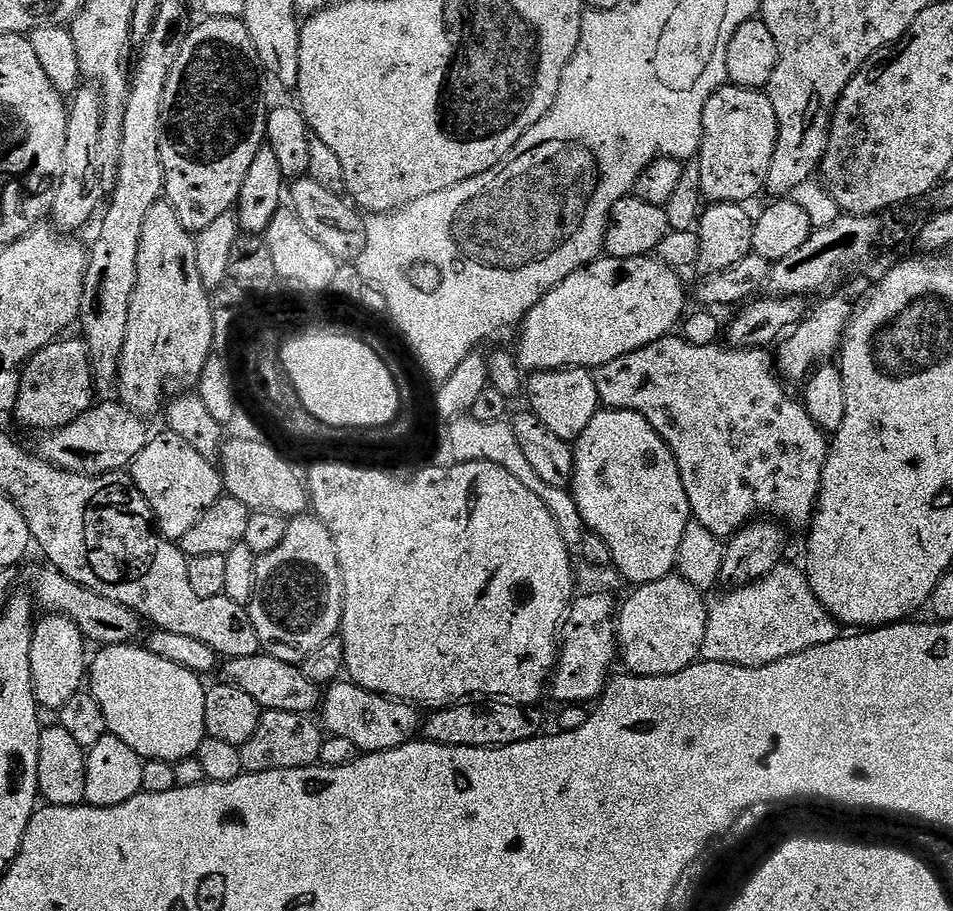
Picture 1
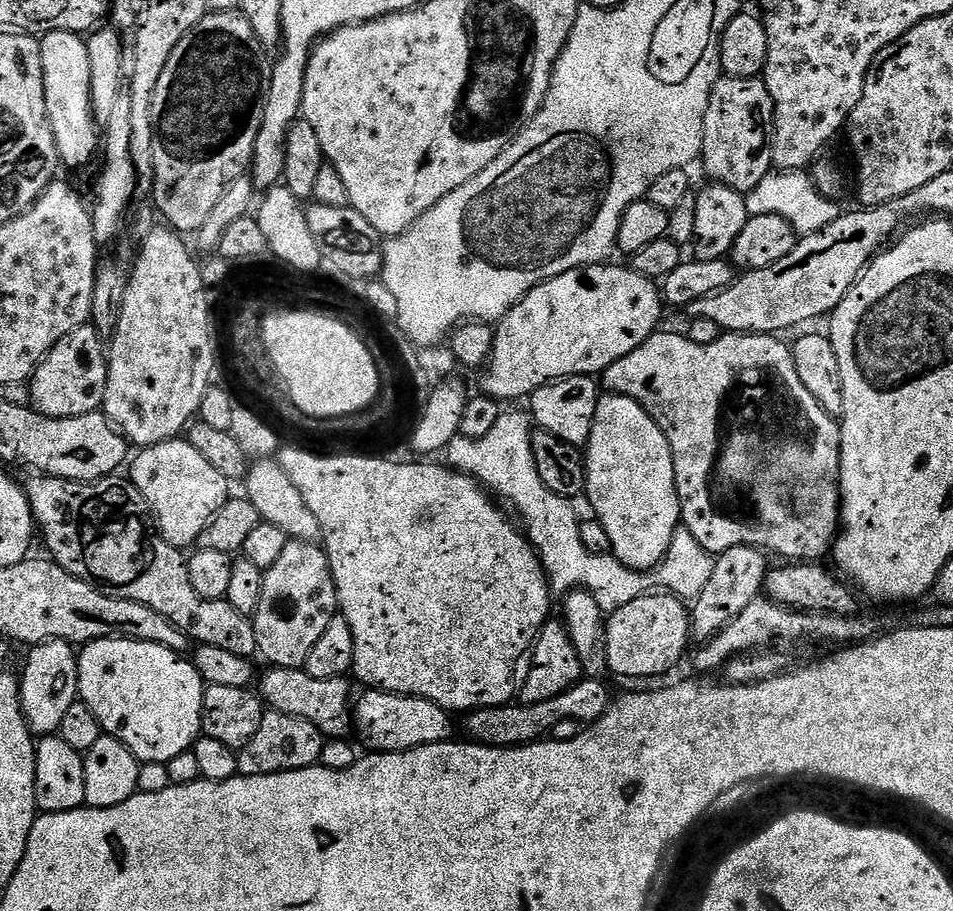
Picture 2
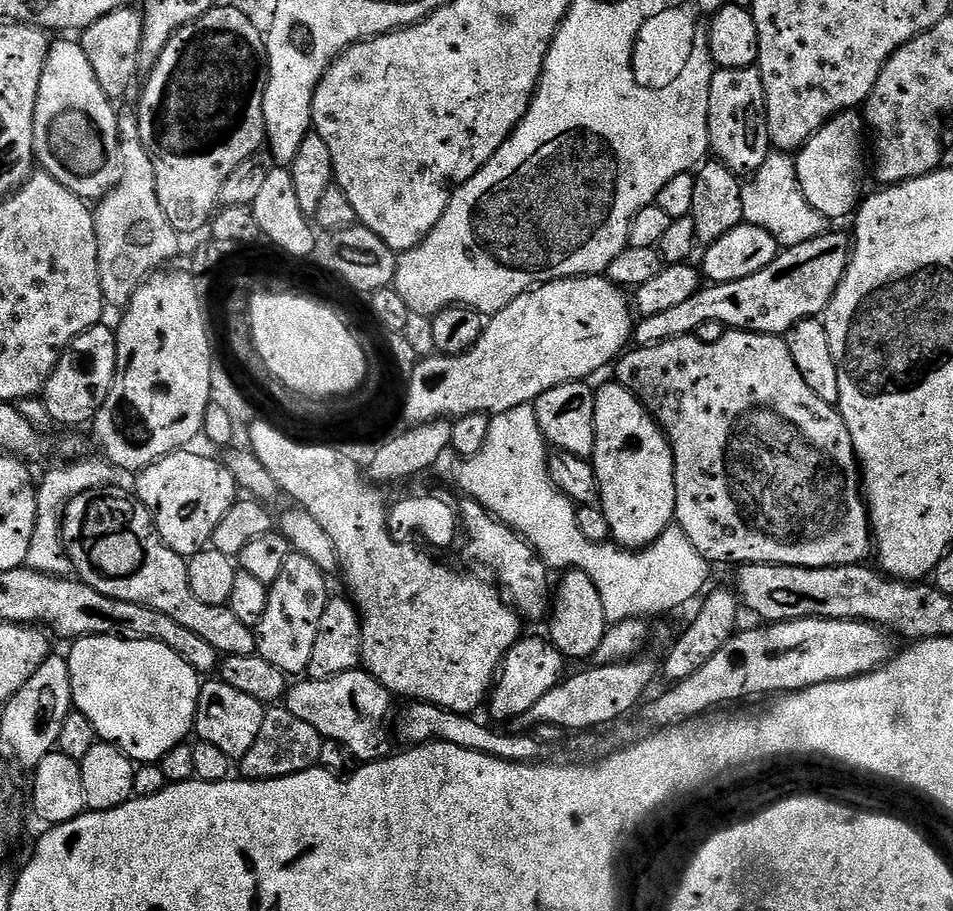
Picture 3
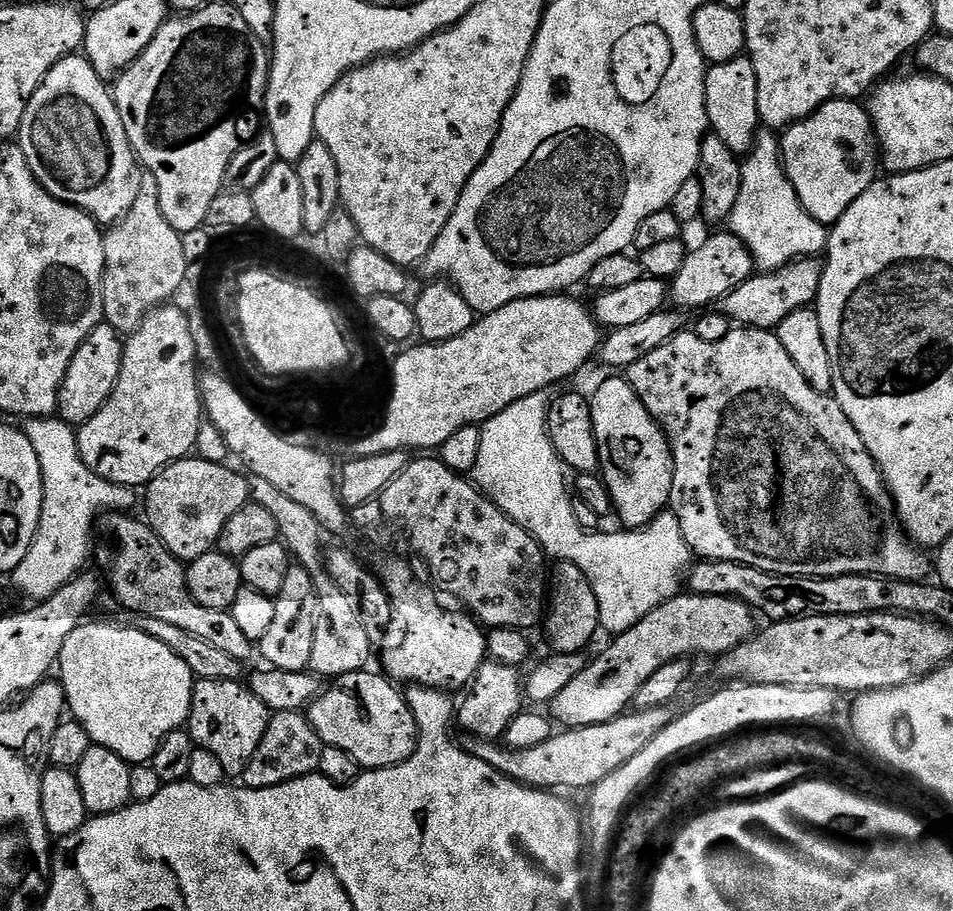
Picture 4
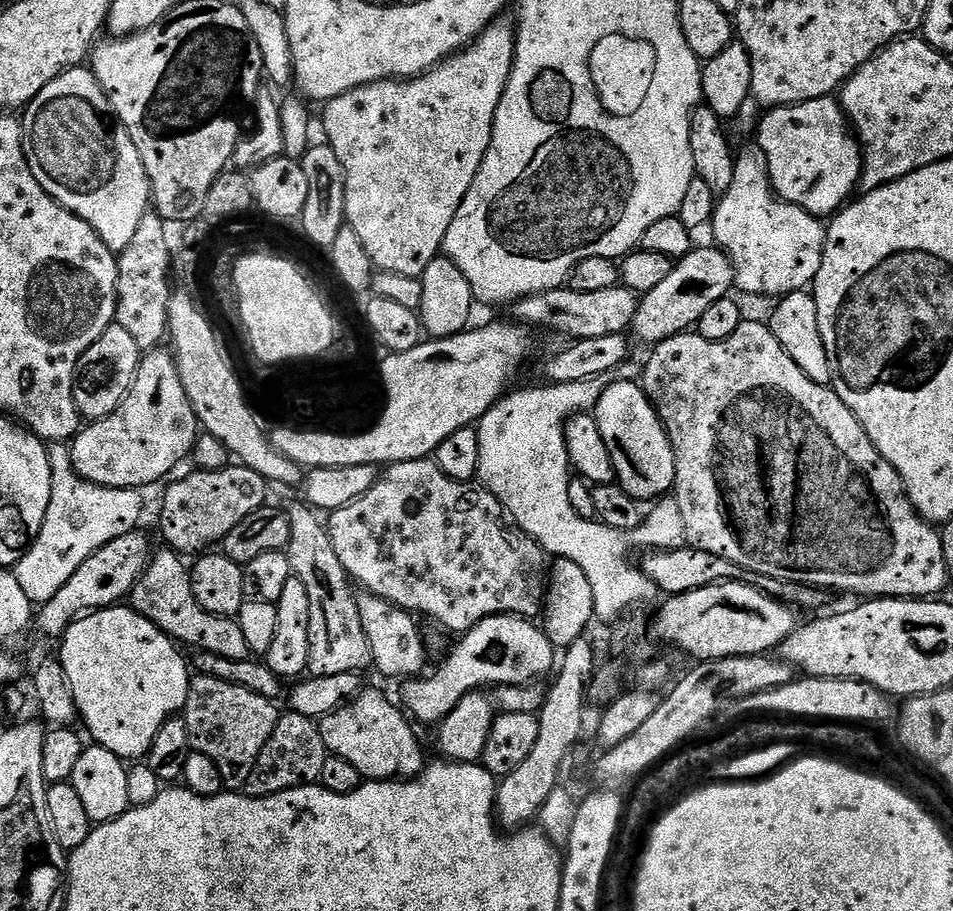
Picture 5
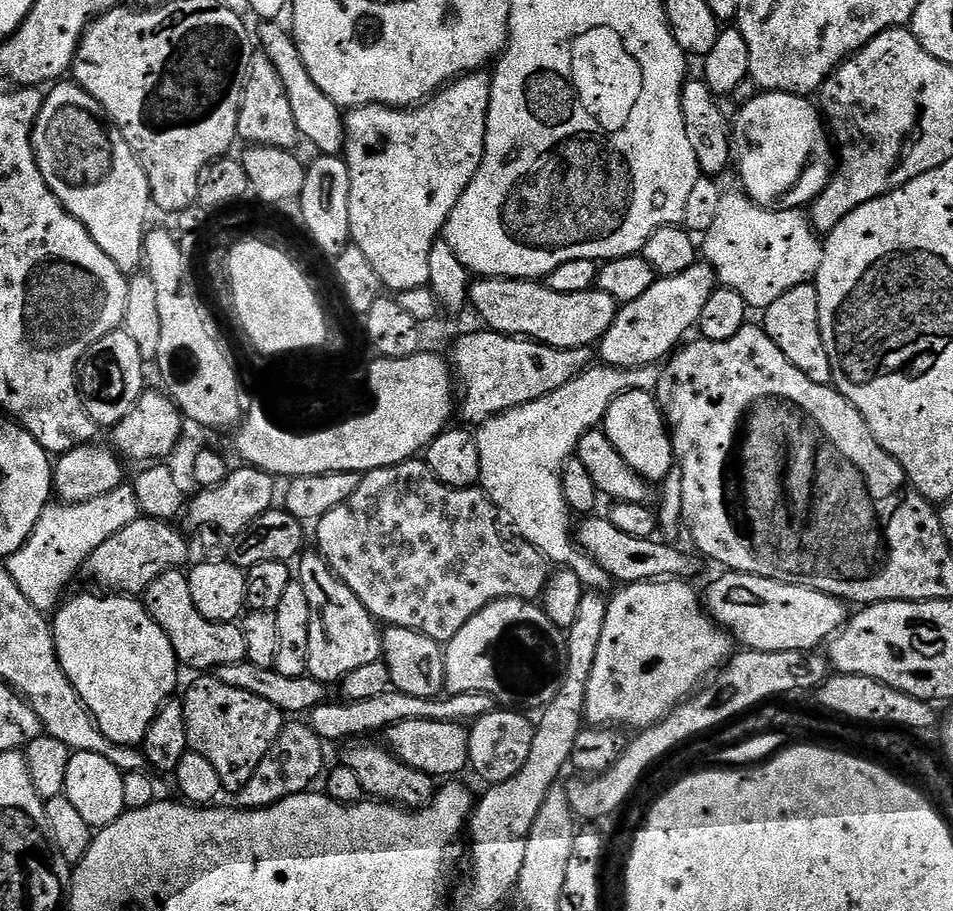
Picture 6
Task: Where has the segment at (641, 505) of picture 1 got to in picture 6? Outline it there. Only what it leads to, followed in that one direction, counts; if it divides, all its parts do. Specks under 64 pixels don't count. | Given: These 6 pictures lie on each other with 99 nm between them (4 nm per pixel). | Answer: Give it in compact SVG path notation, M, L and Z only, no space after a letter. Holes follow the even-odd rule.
M625 391L616 396L610 410L604 415L602 431L610 438L614 450L626 458L628 465L649 482L664 482L674 472L672 438L666 427L664 413L656 403L655 395L646 391Z

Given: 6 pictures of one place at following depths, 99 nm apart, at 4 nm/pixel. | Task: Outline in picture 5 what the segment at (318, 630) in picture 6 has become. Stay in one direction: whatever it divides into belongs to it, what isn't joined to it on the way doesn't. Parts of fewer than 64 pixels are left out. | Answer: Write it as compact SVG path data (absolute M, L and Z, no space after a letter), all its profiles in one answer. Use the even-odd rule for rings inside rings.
M304 502L299 503L286 508L290 522L290 542L286 551L293 576L306 585L310 594L308 672L314 676L363 673L364 668L373 667L373 662L366 630L362 630L362 618L358 618L353 581L338 554L334 554L334 542L330 542L327 523L318 515L317 509Z

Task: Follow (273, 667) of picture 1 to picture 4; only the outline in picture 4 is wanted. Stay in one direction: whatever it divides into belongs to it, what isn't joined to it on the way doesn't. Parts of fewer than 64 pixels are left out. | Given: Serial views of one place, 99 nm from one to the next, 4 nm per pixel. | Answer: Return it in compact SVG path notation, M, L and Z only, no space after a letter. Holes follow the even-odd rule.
M372 671L335 677L333 684L336 685L325 687L306 709L310 726L314 726L321 742L346 750L364 770L389 768L406 762L406 758L414 754L418 735L407 695L399 692L396 689L399 687L387 675Z

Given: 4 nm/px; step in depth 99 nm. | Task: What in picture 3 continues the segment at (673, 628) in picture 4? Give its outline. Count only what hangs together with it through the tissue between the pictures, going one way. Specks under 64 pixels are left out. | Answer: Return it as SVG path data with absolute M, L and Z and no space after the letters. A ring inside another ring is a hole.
M633 658L622 664L600 667L588 666L585 672L580 672L577 676L569 675L556 684L550 694L542 694L542 699L527 714L519 717L518 724L524 730L549 724L572 733L584 732L587 728L600 728L603 724L612 724L615 720L622 719L632 707L635 709L645 699L644 691L651 686L652 679L658 676L657 661L655 664L652 660L640 659Z

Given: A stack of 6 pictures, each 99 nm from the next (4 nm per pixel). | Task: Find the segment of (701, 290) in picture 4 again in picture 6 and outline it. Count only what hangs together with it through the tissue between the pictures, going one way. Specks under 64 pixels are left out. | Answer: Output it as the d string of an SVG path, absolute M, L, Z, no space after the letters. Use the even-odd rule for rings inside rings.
M698 262L690 266L690 270L682 270L682 274L657 278L654 286L650 286L650 290L642 294L642 298L632 304L623 305L617 311L610 330L606 330L606 334L600 339L599 359L601 356L604 359L601 361L609 368L644 368L647 364L659 365L681 347L685 339L683 336L699 325L702 309L717 287L716 272L707 262Z

